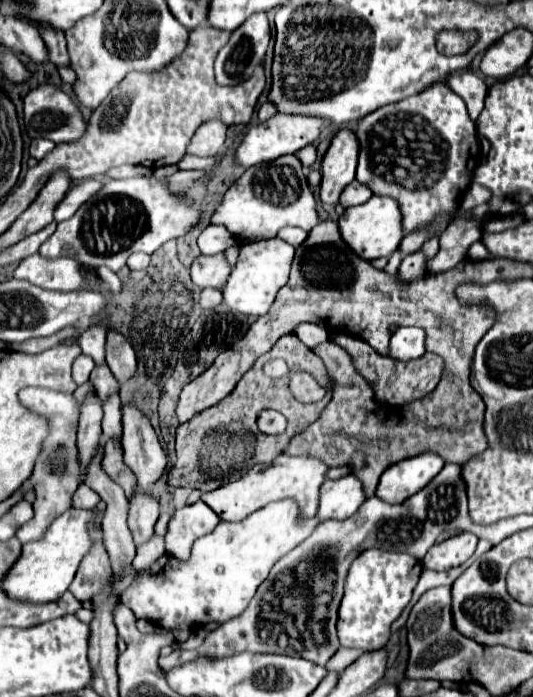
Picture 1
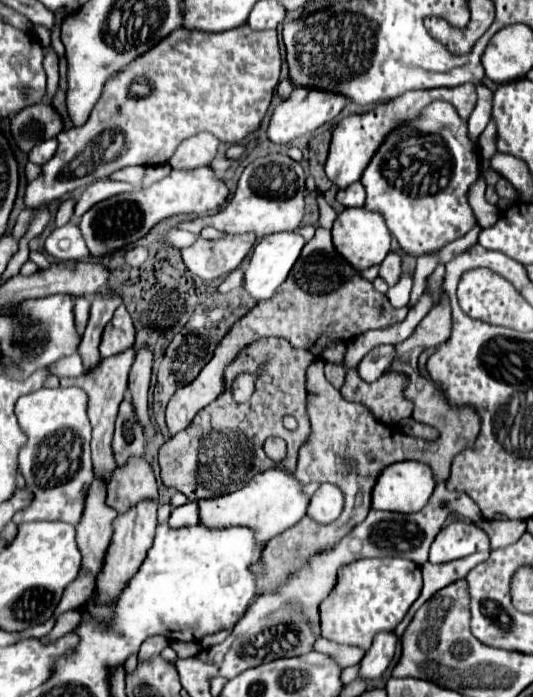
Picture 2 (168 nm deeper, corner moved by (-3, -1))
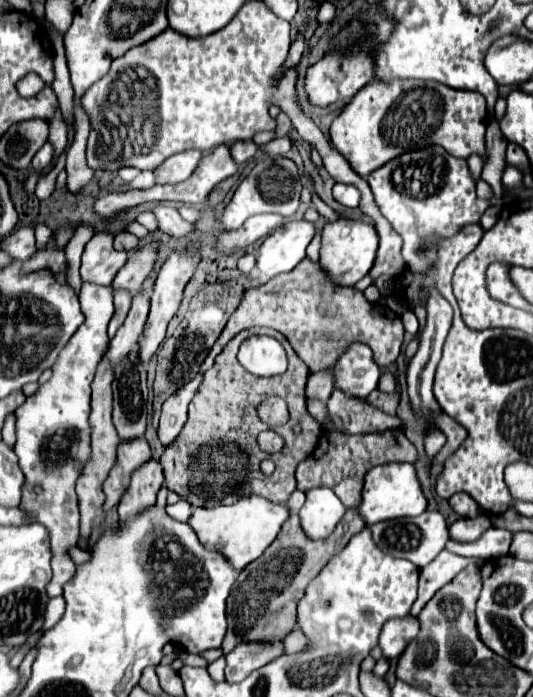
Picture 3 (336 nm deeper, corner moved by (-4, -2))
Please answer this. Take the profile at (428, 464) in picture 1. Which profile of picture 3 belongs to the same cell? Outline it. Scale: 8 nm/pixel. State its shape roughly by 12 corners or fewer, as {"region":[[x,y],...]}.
{"region":[[385,463],[365,475],[367,525],[427,509],[415,465]]}

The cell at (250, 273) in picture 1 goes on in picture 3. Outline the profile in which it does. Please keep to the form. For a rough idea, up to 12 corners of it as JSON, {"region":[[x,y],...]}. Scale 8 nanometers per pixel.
{"region":[[289,221],[265,237],[257,279],[267,283],[305,259],[315,223]]}

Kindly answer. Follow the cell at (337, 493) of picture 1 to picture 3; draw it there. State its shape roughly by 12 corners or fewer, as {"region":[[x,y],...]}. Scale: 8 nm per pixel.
{"region":[[317,487],[299,511],[303,531],[313,539],[331,535],[345,507]]}

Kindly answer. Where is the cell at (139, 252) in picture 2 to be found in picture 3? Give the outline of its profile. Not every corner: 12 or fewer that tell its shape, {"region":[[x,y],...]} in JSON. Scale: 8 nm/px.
{"region":[[131,233],[115,237],[117,251],[131,253],[139,239]]}

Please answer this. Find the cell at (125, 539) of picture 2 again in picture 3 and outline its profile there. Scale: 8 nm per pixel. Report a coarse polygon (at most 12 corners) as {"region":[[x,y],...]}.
{"region":[[151,459],[131,477],[119,523],[155,505],[163,469]]}

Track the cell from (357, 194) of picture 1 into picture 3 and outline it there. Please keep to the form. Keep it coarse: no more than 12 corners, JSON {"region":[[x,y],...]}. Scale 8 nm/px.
{"region":[[335,183],[333,197],[345,207],[357,207],[359,189]]}

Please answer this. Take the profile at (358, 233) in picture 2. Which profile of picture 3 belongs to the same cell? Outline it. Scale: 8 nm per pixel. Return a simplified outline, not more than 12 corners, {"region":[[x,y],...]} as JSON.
{"region":[[363,219],[323,227],[321,265],[351,287],[375,263],[379,235]]}

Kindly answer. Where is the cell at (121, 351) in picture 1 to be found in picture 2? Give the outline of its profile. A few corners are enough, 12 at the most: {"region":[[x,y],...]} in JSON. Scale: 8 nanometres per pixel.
{"region":[[122,304],[102,332],[108,358],[134,344],[134,324]]}

